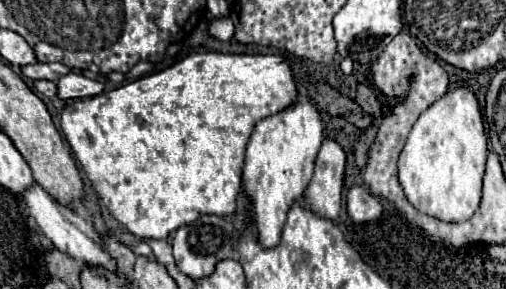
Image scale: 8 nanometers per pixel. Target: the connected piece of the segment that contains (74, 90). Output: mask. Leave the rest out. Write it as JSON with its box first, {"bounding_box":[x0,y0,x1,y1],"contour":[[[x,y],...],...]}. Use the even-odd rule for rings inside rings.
{"bounding_box":[58,73,104,99],"contour":[[[68,73],[58,81],[58,97],[60,99],[78,99],[78,97],[94,97],[104,91],[102,81],[88,79],[78,73]]]}

